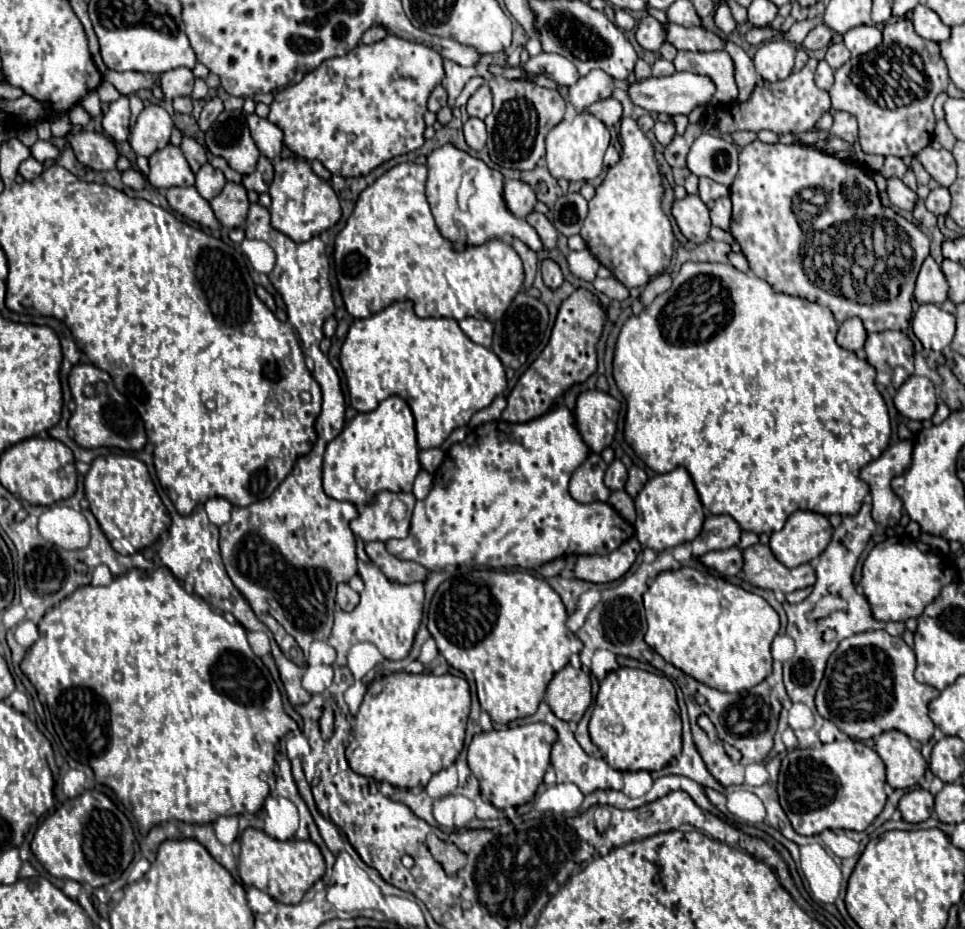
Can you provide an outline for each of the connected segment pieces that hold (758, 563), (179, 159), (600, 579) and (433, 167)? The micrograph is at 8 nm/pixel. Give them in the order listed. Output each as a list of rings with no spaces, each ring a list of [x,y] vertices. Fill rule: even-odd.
[[[754,544],[744,550],[744,578],[758,588],[782,590],[784,594],[814,586],[816,572],[812,564],[786,568],[778,562],[772,550],[764,544]]]
[[[168,144],[166,148],[154,152],[150,158],[148,182],[156,190],[168,190],[176,186],[194,186],[194,172],[190,170],[180,148]]]
[[[632,536],[628,538],[616,552],[606,556],[578,556],[574,564],[574,576],[594,584],[606,584],[622,578],[636,560],[640,552],[640,542]]]
[[[444,144],[428,154],[428,180],[426,180],[426,198],[430,202],[436,226],[440,234],[450,240],[454,250],[464,250],[468,246],[480,246],[488,240],[502,240],[504,236],[514,236],[522,240],[530,250],[540,252],[544,246],[540,244],[540,236],[536,236],[536,230],[522,218],[512,216],[504,204],[502,194],[504,176],[497,170],[488,167],[482,160],[472,157],[467,152],[456,148],[454,144]],[[470,168],[476,168],[480,180],[474,196],[468,200],[468,210],[460,212],[456,204],[456,190],[462,180],[462,172],[468,172]]]

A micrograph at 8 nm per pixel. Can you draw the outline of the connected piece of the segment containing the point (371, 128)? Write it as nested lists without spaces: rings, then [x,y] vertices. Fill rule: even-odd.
[[[386,36],[384,40],[380,40],[376,44],[370,44],[370,46],[368,44],[358,44],[346,56],[342,56],[342,58],[331,58],[322,62],[316,70],[312,70],[310,74],[306,74],[302,82],[276,92],[274,94],[274,102],[270,104],[268,120],[272,124],[276,124],[276,126],[282,128],[282,132],[284,132],[284,144],[294,154],[298,154],[298,156],[302,156],[306,160],[320,160],[326,170],[330,170],[332,174],[338,174],[338,176],[366,176],[370,170],[374,170],[382,162],[394,158],[398,154],[414,152],[414,150],[418,150],[424,144],[424,118],[422,116],[426,112],[426,100],[428,100],[432,88],[438,86],[442,82],[442,78],[444,78],[444,66],[442,66],[442,62],[444,62],[442,56],[434,48],[428,48],[424,44],[416,44],[416,42],[398,38],[398,36]]]

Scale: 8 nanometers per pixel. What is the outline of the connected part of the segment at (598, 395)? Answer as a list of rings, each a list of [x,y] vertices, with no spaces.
[[[590,390],[580,394],[576,404],[576,424],[592,452],[600,454],[606,446],[612,444],[618,412],[620,402],[606,392]]]

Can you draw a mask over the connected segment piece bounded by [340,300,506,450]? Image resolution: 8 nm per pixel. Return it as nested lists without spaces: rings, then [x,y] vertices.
[[[410,300],[394,302],[374,316],[356,320],[342,344],[340,366],[346,376],[350,404],[354,410],[372,412],[388,396],[400,396],[408,402],[416,420],[418,446],[422,450],[438,448],[452,430],[466,426],[474,412],[486,408],[496,396],[506,392],[506,372],[492,350],[474,344],[452,318],[418,318]]]

